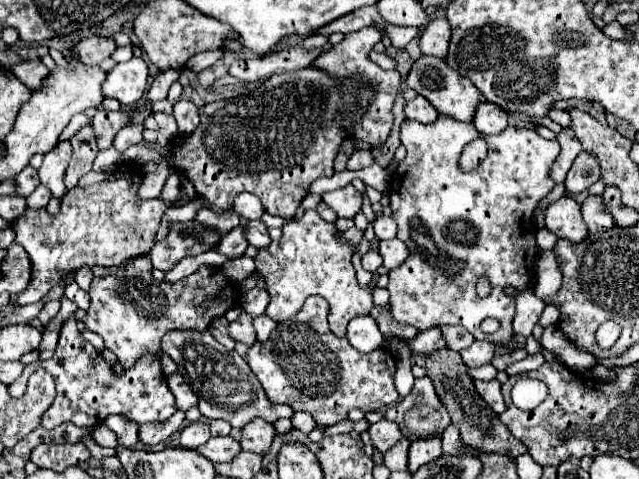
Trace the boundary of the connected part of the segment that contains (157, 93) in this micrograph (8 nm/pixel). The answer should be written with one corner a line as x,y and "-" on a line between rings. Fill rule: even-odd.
178,69
162,71
162,73
152,81
152,87
150,87
150,91
148,91
148,99
150,99
150,103
152,103
154,99
166,99
168,89
170,89
170,85
178,79
178,75
180,75

